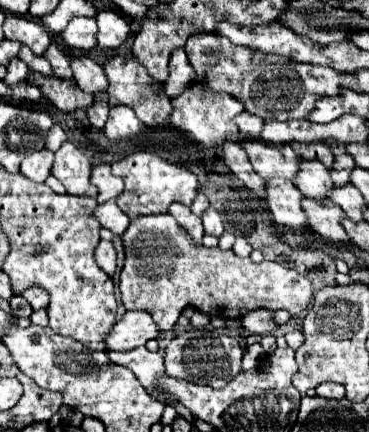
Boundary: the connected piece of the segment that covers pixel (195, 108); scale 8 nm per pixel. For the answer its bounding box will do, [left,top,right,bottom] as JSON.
[170,85,244,153]

